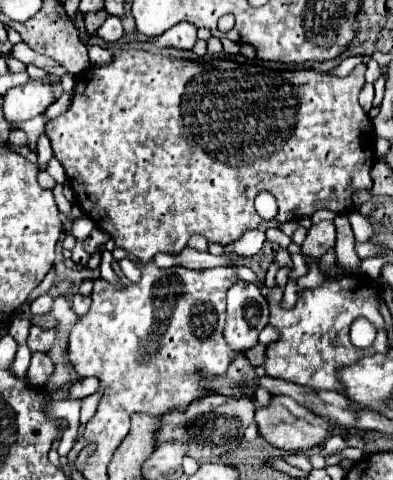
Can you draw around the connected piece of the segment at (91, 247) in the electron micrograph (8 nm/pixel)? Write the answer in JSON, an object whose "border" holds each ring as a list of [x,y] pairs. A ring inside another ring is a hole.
{"border":[[[94,228],[90,232],[90,236],[84,240],[84,250],[92,256],[92,254],[98,254],[98,252],[104,252],[104,244],[109,240],[109,235],[100,230],[100,228]]]}

